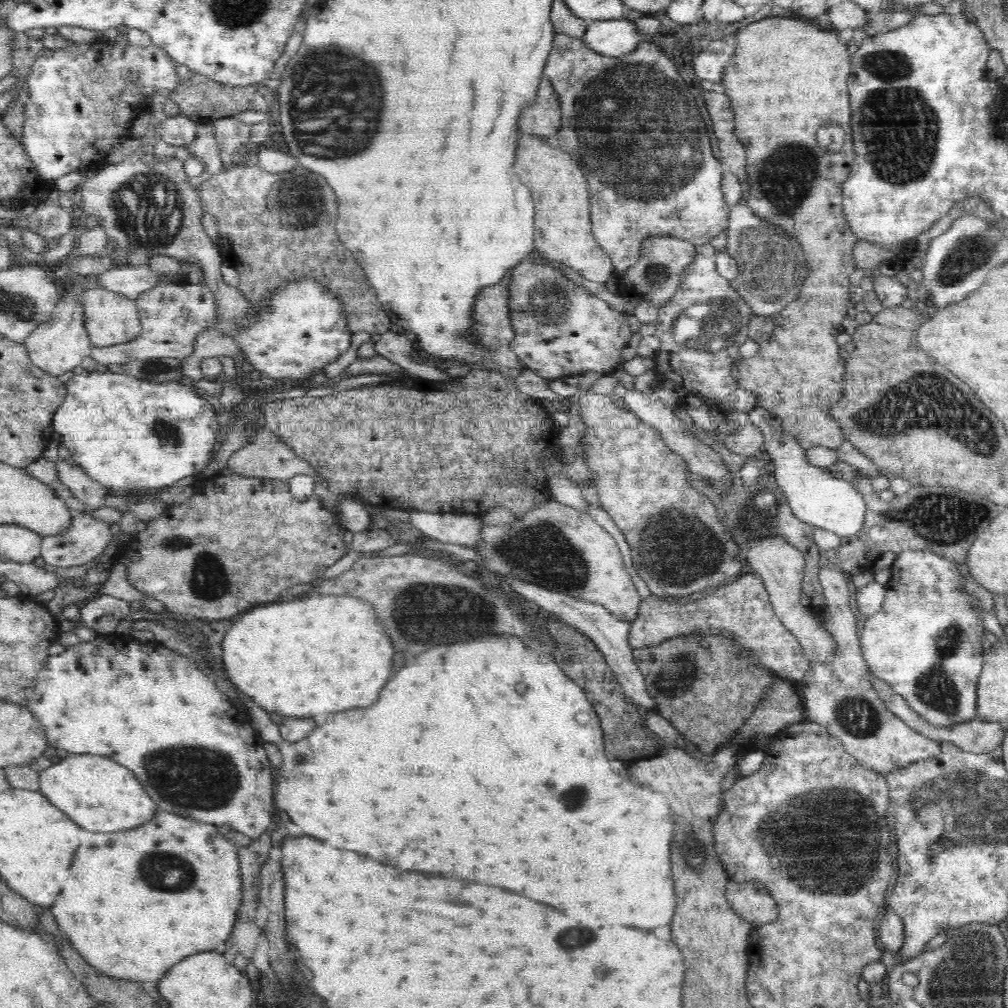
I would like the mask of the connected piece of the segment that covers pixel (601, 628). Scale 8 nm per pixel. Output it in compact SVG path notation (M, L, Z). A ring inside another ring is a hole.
M510 580L510 584L512 584L512 588L516 592L520 592L520 597L523 600L535 603L535 607L540 609L540 611L552 614L555 618L566 623L567 626L573 626L580 634L586 635L594 643L599 652L603 654L605 664L614 671L615 677L619 680L625 695L632 698L637 706L648 710L655 710L656 703L647 693L644 675L640 672L638 666L636 666L633 659L633 649L627 641L631 629L631 621L622 621L616 618L601 604L578 600L550 588L542 588L523 580Z

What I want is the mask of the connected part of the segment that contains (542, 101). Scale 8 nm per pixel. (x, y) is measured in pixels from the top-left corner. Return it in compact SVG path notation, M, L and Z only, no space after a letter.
M542 77L532 106L524 109L518 125L524 134L546 139L560 130L561 106L550 79Z

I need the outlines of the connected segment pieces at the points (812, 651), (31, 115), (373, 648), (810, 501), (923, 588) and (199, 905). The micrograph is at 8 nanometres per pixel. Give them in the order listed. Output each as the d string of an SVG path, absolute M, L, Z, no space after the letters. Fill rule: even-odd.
M760 537L748 544L748 566L762 580L770 597L770 605L774 613L782 621L788 632L791 632L804 650L804 655L811 663L825 663L836 654L837 644L834 637L824 627L823 616L813 616L800 603L802 580L804 572L804 557L802 551L794 545L786 543L784 537Z
M98 39L91 44L72 44L59 50L44 49L30 67L26 77L28 101L24 107L21 143L37 173L44 180L56 180L64 174L76 172L88 164L105 162L106 156L129 138L134 120L144 114L151 100L158 94L169 98L180 84L173 59L153 43L138 47Z
M348 596L304 597L298 598L298 600L288 600L288 602L274 602L270 606L268 604L266 606L264 604L254 606L250 611L242 613L234 619L233 625L226 632L218 648L220 648L225 676L239 692L247 694L256 706L263 708L268 713L276 712L276 714L294 718L314 717L322 719L329 714L342 712L342 710L374 704L380 696L380 690L388 682L388 676L391 674L390 668L392 668L392 662L394 662L392 660L392 656L394 656L392 644L388 642L388 636L378 626L378 622L374 618L374 609L365 600Z
M755 406L748 412L748 416L749 422L762 431L765 442L762 452L772 461L775 480L787 497L796 518L800 518L806 525L824 529L844 539L858 535L863 530L867 510L862 494L849 481L836 477L830 470L808 464L806 448L799 445L795 436L781 431L783 428L780 421L768 409Z
M903 551L897 553L897 558L891 566L891 578L886 587L885 602L881 610L866 618L860 632L859 641L861 644L861 651L873 674L874 679L880 679L887 682L896 694L906 699L908 706L918 715L921 720L931 724L932 726L939 726L940 728L952 728L956 724L968 722L968 720L978 719L977 713L977 684L980 673L982 672L984 659L982 657L982 641L984 640L985 626L981 623L982 608L978 605L978 600L968 594L963 588L963 572L956 569L956 563L951 562L945 557L942 557L932 551Z
M160 810L134 830L112 834L80 830L80 848L76 848L76 860L72 860L74 848L52 848L52 860L56 862L52 876L60 882L62 892L50 906L50 912L56 916L59 929L63 935L66 934L72 947L100 974L118 980L142 983L147 980L158 984L174 964L198 952L217 950L230 937L236 912L242 904L242 879L237 852L240 847L248 847L252 839L234 830L226 838L212 824L188 820ZM68 864L72 864L72 868L94 868L94 888L98 892L70 894L70 882L64 886L64 880L68 880Z

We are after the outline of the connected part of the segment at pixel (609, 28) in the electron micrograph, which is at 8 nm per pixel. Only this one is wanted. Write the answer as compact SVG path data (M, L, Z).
M623 18L593 21L582 40L592 51L610 57L631 54L643 41L635 23Z

